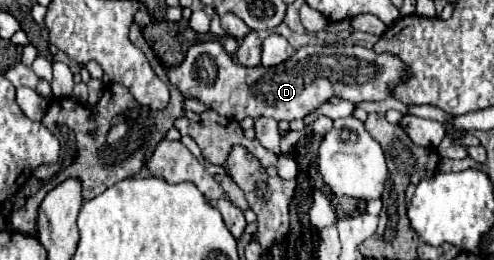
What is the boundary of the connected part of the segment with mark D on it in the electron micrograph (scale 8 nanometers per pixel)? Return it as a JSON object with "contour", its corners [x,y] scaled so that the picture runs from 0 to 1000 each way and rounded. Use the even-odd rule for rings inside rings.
{"contour":[[[419,158],[387,173],[370,242],[338,265],[338,296],[370,358],[370,373],[403,381],[447,450],[476,465],[492,465],[496,450],[593,465],[613,458],[626,427],[670,373],[690,373],[711,396],[787,381],[800,327],[824,304],[824,250],[800,212],[759,204],[731,173],[617,173],[581,235],[549,265],[504,265],[492,250],[480,258],[443,158]]]}

